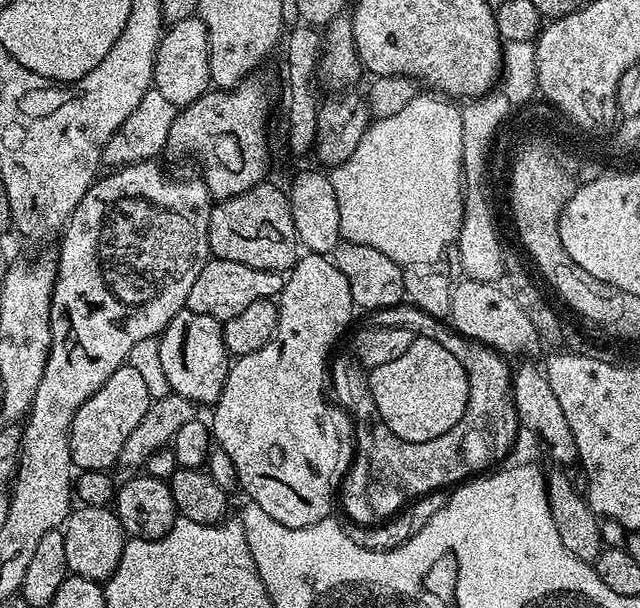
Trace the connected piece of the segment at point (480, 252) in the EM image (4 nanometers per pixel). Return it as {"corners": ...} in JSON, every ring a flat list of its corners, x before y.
{"corners":[[490,92,474,97,468,103,469,107,461,110,463,120,463,160,461,168,463,178,463,201,465,217,461,219,461,231,457,233,455,249,459,259,460,269,465,269,464,277,475,282,496,283,506,269,505,258,501,255,501,238,497,235,497,222,493,219,493,210,489,207,489,198,485,195,481,173,481,142,489,138,489,130,493,129,493,122,505,113,505,101,508,98,502,92]]}

